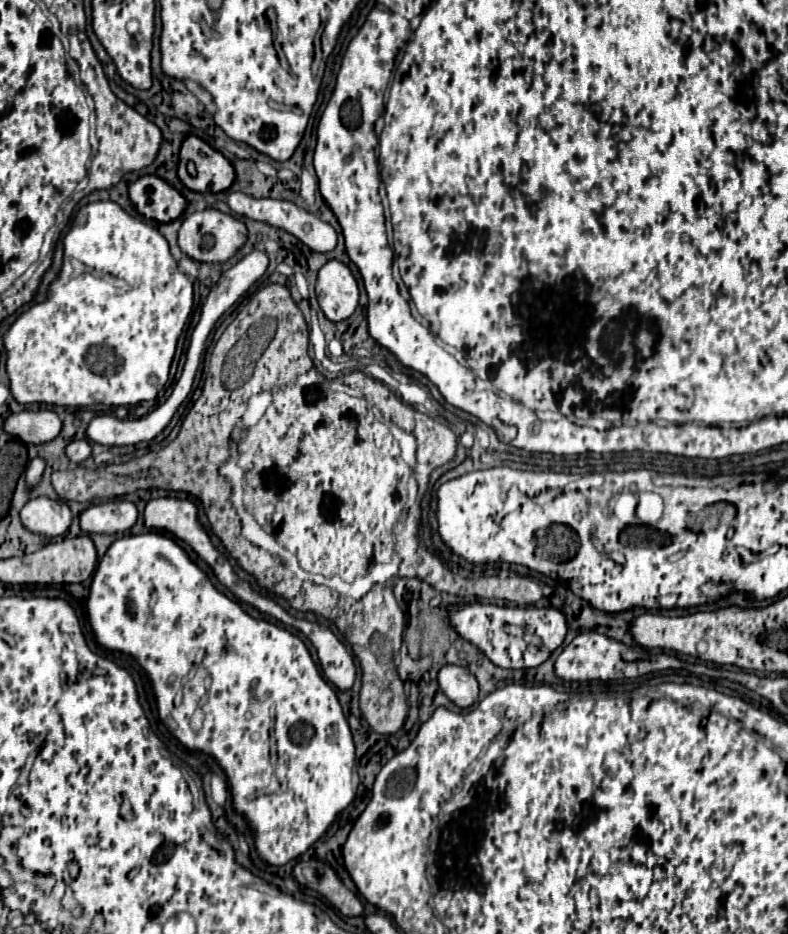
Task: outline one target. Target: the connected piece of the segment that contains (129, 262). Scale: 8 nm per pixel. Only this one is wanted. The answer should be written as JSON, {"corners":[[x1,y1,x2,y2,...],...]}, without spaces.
{"corners":[[96,201,84,205,70,227,70,231,64,237,64,259,62,259,62,269,58,277,50,283,48,287,48,299,42,303,32,305,28,311,20,313,20,317,10,325,10,329,4,333,4,349,6,349,6,373,10,379,10,391,14,399,20,405,28,403,46,403,46,405,58,405,58,407,88,407,88,405,134,405,140,401,150,401,158,395,158,391,164,387,168,381,168,371,170,363,176,351,176,341,178,335,184,329,184,323,188,315,192,313,192,299,194,299,194,287,188,281,188,277,178,269,174,257,170,255,168,241,148,223,134,219,128,215,120,205,114,201]]}

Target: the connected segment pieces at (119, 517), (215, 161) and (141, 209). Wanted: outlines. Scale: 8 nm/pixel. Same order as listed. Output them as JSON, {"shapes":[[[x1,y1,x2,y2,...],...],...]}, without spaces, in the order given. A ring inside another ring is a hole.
{"shapes":[[[106,501,88,507,80,515,80,529,84,533,126,533,138,517,138,509,130,501]],[[196,135,184,137,180,145,178,177,184,187,200,193,220,193,234,181,230,161]],[[156,175,138,177,134,183,130,183,128,195,140,215,158,223,170,223,186,209,186,199]]]}

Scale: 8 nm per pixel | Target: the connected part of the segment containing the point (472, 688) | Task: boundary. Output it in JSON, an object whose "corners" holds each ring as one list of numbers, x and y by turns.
{"corners":[[444,665,438,673,438,685,444,695,462,709,474,705,478,699,478,681,466,667]]}

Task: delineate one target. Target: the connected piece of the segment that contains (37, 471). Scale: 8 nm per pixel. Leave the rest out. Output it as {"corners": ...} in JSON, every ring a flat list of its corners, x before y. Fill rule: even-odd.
{"corners":[[34,459,26,469,26,485,32,487,32,483,36,483,42,477,42,471,44,471,44,461,42,459]]}

